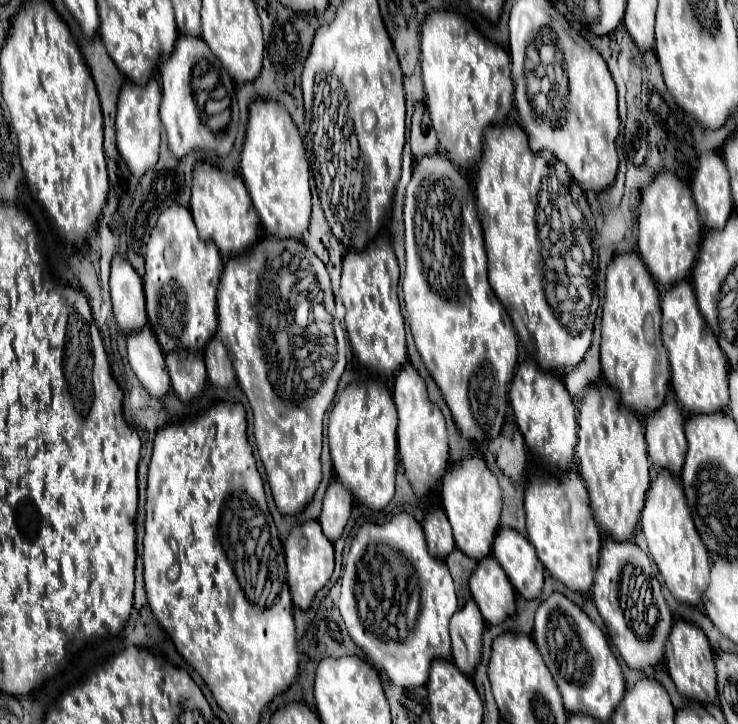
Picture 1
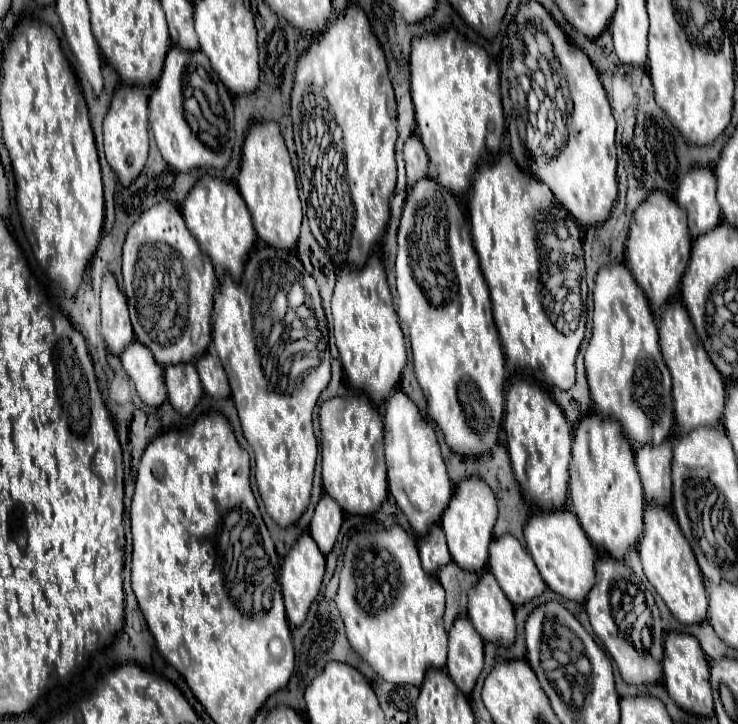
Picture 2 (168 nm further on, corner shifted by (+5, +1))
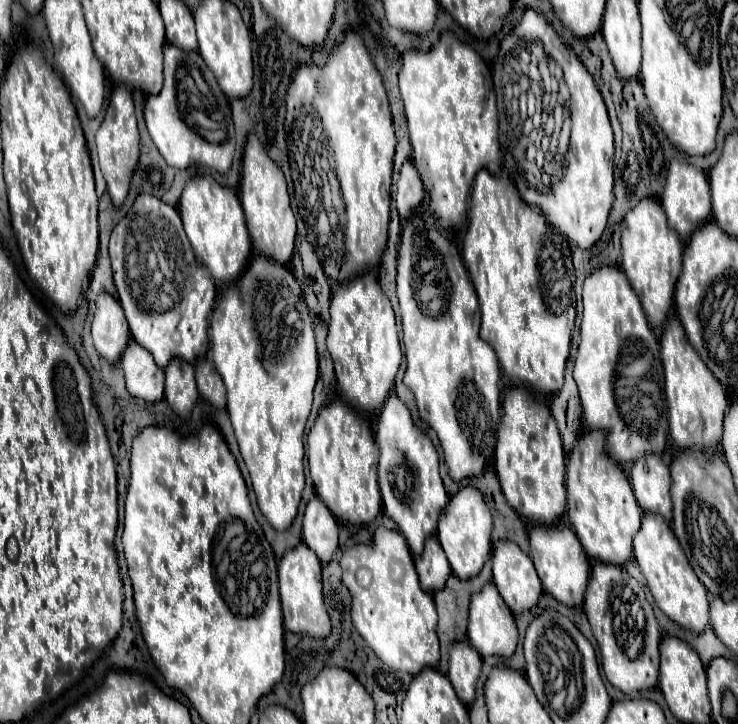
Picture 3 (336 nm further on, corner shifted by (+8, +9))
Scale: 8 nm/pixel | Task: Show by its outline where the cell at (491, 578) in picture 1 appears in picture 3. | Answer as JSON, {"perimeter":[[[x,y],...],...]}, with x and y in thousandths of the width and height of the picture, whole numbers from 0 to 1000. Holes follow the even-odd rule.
{"perimeter":[[[669,807],[656,809],[656,815],[650,820],[640,823],[637,854],[634,854],[634,887],[640,890],[640,895],[645,895],[645,901],[650,906],[691,909],[696,903],[696,898],[699,898],[699,890],[702,890],[699,859],[696,859],[694,845],[683,834],[683,829],[675,820],[675,815],[672,815]]]}

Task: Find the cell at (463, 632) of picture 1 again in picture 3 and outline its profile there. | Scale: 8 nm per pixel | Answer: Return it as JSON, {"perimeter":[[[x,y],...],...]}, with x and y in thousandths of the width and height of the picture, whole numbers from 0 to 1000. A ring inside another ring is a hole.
{"perimeter":[[[618,887],[610,892],[607,936],[618,953],[618,961],[631,975],[642,970],[650,925],[653,925],[653,909],[634,887]]]}

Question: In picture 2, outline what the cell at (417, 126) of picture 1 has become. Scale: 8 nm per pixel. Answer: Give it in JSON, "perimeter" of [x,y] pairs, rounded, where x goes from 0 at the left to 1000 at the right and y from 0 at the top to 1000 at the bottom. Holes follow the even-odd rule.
{"perimeter":[[[565,185],[554,188],[554,193],[546,204],[546,218],[549,218],[549,229],[551,229],[551,257],[560,257],[568,246],[579,243],[581,215]]]}

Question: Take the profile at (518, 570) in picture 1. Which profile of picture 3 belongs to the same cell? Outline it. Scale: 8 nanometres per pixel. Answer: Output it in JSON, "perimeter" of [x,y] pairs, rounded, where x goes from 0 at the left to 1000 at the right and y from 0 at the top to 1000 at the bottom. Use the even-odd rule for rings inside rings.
{"perimeter":[[[672,749],[667,765],[669,807],[694,848],[726,840],[734,823],[734,807],[715,765],[696,749]]]}

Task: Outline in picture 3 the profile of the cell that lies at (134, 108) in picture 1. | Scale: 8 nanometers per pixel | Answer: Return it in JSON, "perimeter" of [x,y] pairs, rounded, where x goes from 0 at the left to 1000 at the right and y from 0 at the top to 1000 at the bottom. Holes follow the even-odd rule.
{"perimeter":[[[163,116],[154,122],[146,149],[144,149],[144,160],[130,182],[130,202],[133,202],[133,218],[136,218],[136,235],[138,243],[144,249],[144,260],[146,268],[152,273],[152,285],[163,287],[168,273],[173,271],[173,257],[179,249],[179,238],[187,227],[190,218],[190,196],[187,196],[187,174],[184,174],[184,160],[182,160],[182,144],[179,144],[179,130],[173,124],[173,119]]]}

